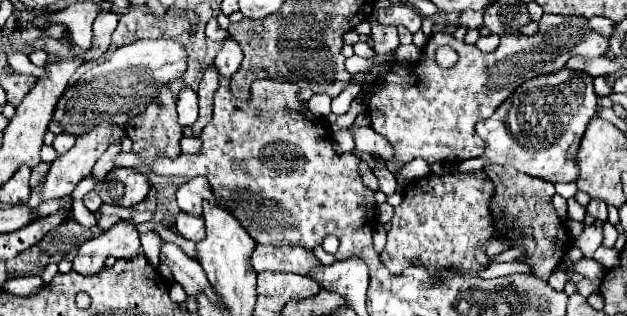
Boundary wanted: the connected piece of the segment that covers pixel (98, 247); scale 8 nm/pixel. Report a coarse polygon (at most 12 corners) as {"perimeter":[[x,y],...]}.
{"perimeter":[[120,220],[84,242],[72,270],[98,274],[108,256],[140,252],[134,222]]}

